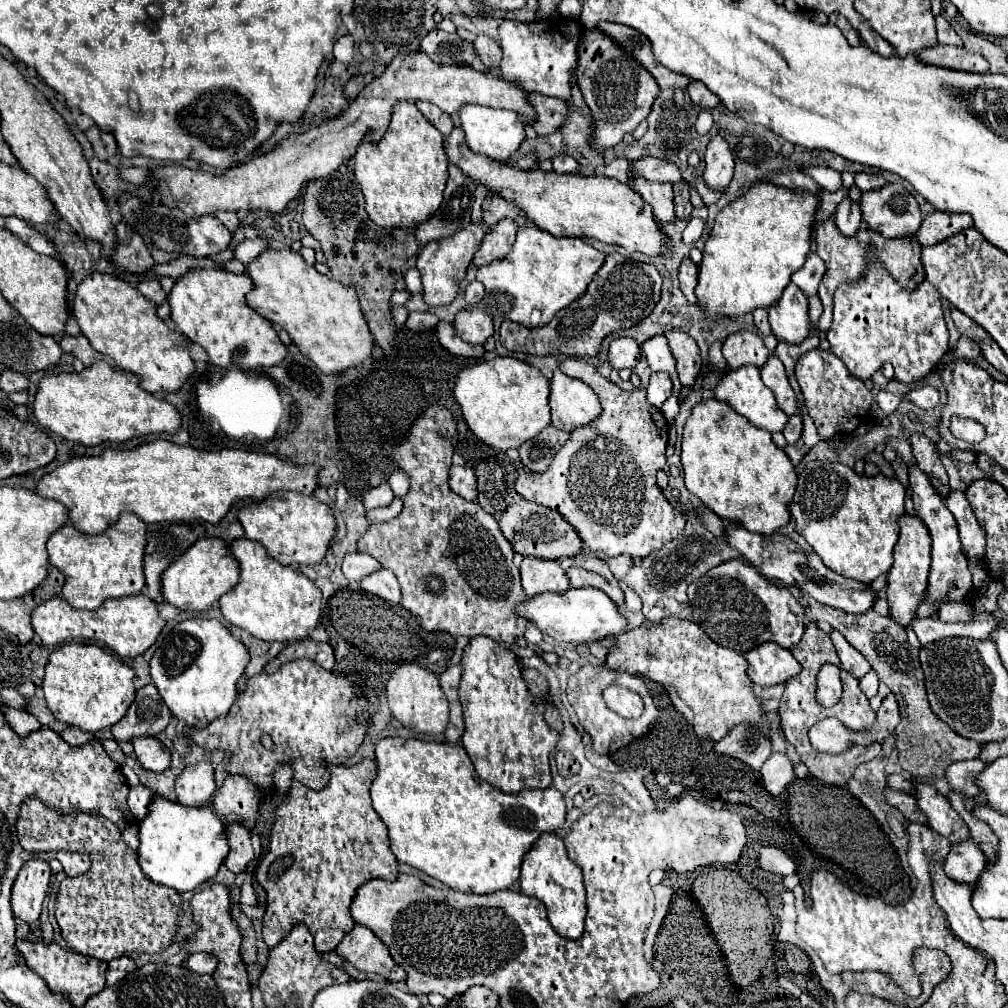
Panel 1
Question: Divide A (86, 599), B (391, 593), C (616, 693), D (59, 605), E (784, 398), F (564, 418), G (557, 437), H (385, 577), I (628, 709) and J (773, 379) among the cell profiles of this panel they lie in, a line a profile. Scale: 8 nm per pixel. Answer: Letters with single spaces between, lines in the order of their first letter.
A
B H
C I
D
E J
F
G

